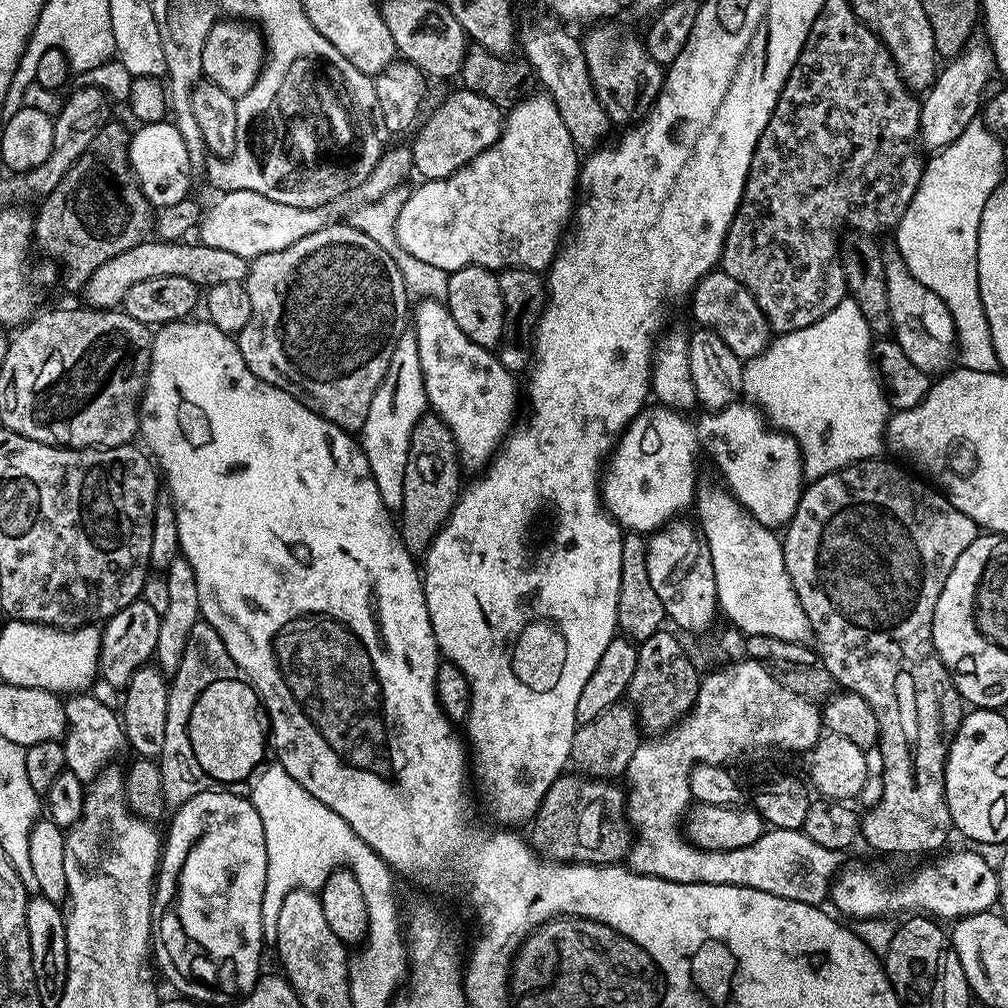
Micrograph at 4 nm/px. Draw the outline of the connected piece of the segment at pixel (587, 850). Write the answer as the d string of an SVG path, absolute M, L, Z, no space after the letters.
M562 774L546 790L540 808L531 821L530 843L539 855L566 864L620 864L627 857L628 849L634 843L634 829L628 823L626 811L626 792L619 783L608 778L593 778L583 774L568 776Z

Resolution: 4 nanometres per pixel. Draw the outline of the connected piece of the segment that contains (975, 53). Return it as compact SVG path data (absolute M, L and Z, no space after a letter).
M969 43L959 56L949 59L945 63L948 65L939 69L936 80L923 97L920 106L919 139L925 149L939 150L947 144L953 144L962 134L962 130L966 130L966 126L970 126L970 122L977 119L981 111L982 101L985 99L984 91L988 88L988 72L996 72L996 60L987 43L976 43Z

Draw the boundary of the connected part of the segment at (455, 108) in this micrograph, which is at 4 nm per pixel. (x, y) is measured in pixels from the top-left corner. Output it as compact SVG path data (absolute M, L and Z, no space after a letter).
M467 90L452 92L423 121L419 129L420 137L411 145L412 164L415 171L421 172L424 180L441 180L454 174L464 165L469 164L475 156L492 148L500 137L502 127L502 109L499 104L482 98Z

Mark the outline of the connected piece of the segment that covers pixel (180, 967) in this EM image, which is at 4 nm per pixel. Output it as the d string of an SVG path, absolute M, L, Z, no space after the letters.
M203 792L179 805L176 817L166 841L162 846L160 866L154 885L154 900L157 905L164 907L164 913L159 913L154 924L154 935L151 947L154 949L154 964L160 972L177 988L181 997L193 1002L201 1000L204 1004L228 1004L244 999L256 989L256 982L262 975L260 969L260 951L264 948L264 887L269 887L268 859L266 858L266 838L262 830L262 818L258 818L258 810L252 805L251 799L240 797L236 792Z

